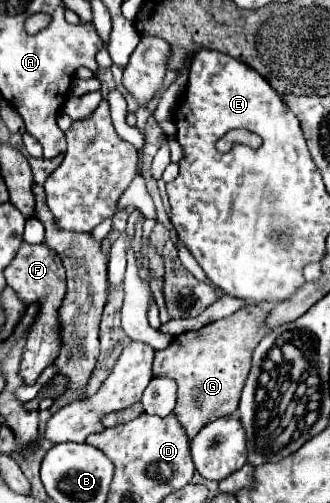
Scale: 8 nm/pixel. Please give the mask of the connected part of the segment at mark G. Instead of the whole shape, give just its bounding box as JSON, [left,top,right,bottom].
[153,304,269,440]

